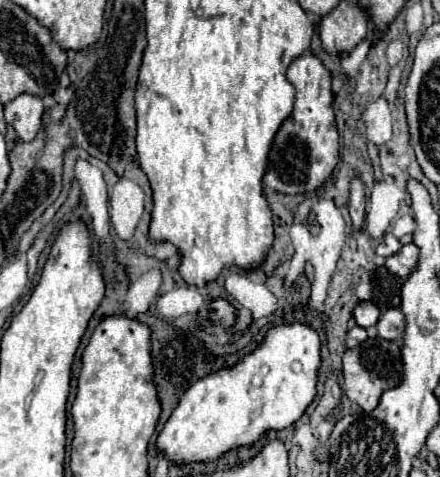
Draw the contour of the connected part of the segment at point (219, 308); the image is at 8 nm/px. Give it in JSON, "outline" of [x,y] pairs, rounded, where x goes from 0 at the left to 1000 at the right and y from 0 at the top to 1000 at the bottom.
{"outline":[[[491,629],[482,637],[486,654],[482,654],[482,667],[495,671],[505,683],[523,683],[532,679],[532,646],[514,633],[514,629]]]}

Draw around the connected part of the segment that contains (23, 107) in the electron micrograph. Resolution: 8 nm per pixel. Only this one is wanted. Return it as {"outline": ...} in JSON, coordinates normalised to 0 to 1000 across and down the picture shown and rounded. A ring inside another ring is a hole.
{"outline":[[[45,197],[41,205],[9,222],[14,256],[32,264],[41,289],[55,298],[73,294],[91,273],[95,239],[100,239],[95,205],[77,197]]]}

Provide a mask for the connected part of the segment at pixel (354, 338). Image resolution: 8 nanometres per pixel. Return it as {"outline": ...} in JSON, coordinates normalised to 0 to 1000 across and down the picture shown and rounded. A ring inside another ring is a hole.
{"outline":[[[805,683],[791,692],[791,709],[786,709],[786,721],[791,730],[809,730],[818,717],[832,713],[832,692],[818,688],[818,683]]]}

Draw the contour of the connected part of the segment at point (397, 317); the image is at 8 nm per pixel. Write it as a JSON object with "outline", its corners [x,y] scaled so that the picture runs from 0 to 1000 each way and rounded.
{"outline":[[[886,646],[877,658],[864,662],[864,675],[855,679],[859,704],[877,713],[914,713],[918,688],[923,688],[923,667],[909,646]]]}

